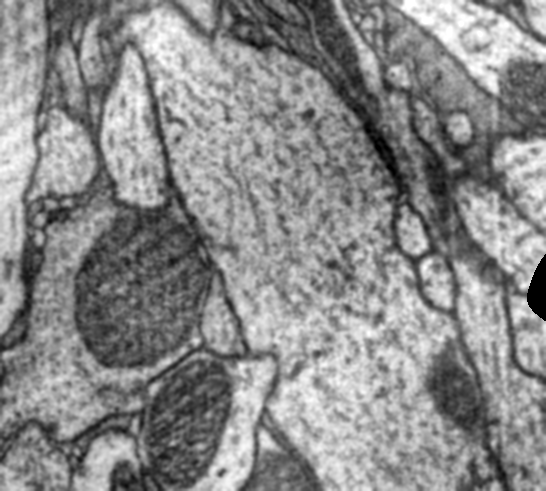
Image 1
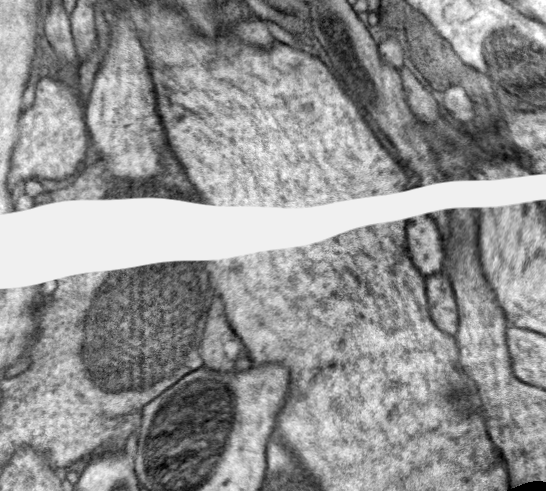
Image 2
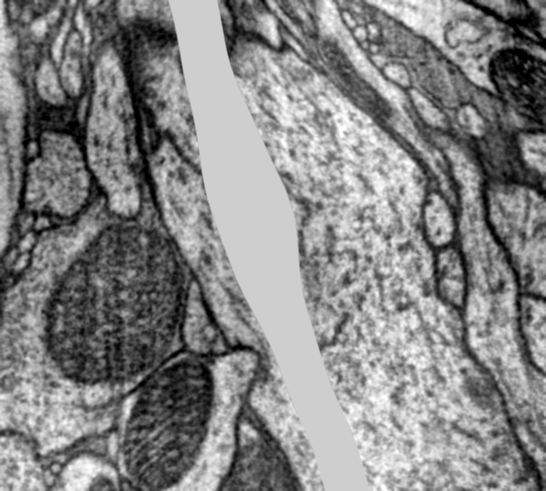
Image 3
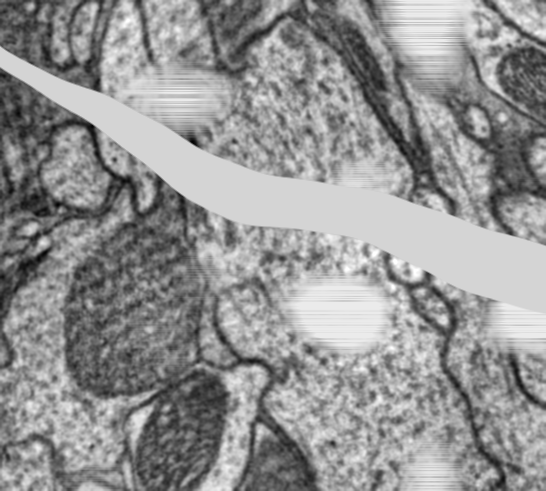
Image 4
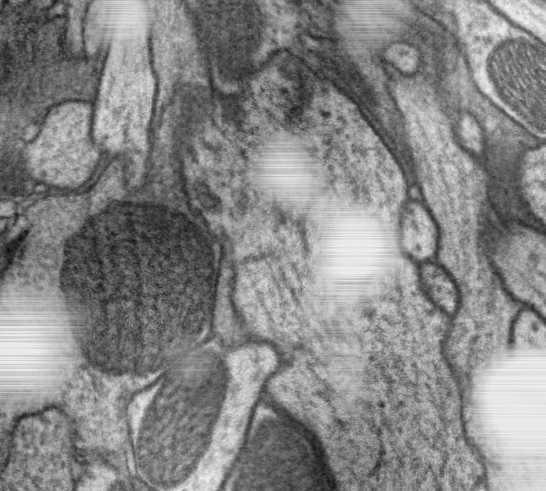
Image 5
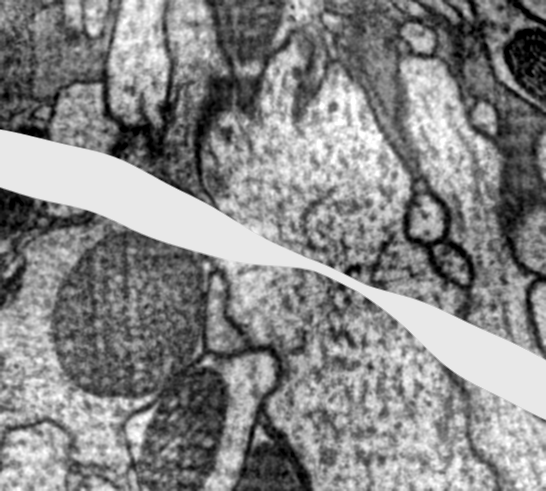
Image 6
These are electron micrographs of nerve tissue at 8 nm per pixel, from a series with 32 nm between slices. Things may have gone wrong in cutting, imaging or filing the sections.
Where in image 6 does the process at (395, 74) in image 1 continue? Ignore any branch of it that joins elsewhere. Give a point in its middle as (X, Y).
(421, 41)

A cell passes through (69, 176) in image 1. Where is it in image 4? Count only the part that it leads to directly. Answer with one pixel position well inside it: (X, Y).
(75, 177)

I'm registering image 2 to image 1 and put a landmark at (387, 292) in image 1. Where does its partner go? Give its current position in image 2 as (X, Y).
(398, 306)

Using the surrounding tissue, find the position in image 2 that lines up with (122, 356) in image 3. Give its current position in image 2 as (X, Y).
(145, 369)

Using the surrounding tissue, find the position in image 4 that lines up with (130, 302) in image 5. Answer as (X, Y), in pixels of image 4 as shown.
(122, 327)

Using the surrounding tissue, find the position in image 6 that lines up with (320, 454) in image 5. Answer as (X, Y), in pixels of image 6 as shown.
(305, 487)

